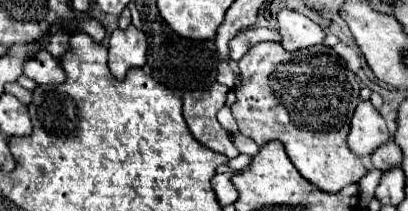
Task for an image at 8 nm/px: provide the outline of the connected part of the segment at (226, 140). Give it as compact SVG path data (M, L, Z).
M213 82L205 92L183 96L183 118L191 134L207 148L225 154L229 158L239 156L239 150L231 142L231 134L217 122L217 112L225 106L227 86Z

